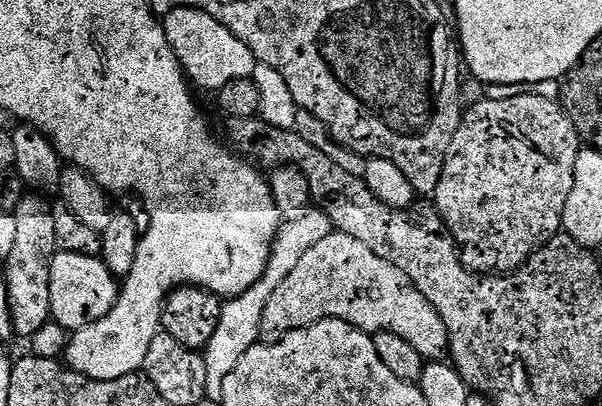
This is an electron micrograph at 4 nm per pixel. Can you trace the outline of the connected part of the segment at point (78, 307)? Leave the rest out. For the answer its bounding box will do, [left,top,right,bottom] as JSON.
[49,253,119,331]

